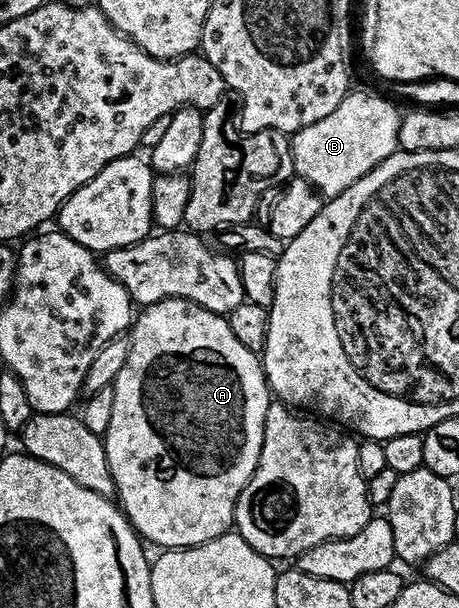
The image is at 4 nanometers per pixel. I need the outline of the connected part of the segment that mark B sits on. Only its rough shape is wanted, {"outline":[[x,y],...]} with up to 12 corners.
{"outline":[[353,90],[291,136],[292,165],[340,195],[398,150],[401,108]]}

